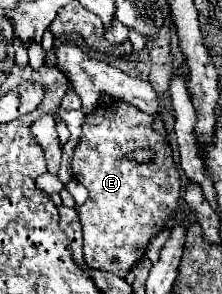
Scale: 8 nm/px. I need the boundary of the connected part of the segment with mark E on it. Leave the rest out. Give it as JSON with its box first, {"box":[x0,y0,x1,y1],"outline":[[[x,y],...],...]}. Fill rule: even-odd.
{"box":[71,102,181,278],"outline":[[[109,102],[97,106],[93,114],[85,116],[81,126],[81,136],[73,152],[71,174],[77,182],[81,182],[89,190],[89,198],[83,206],[77,208],[81,224],[83,224],[83,258],[91,270],[113,272],[121,278],[145,256],[145,248],[151,238],[155,238],[167,224],[167,220],[177,210],[181,176],[173,160],[173,152],[169,142],[159,136],[153,128],[153,116],[141,112],[139,108],[123,102]],[[135,148],[151,148],[155,150],[155,158],[151,164],[137,164],[129,158]]]}

